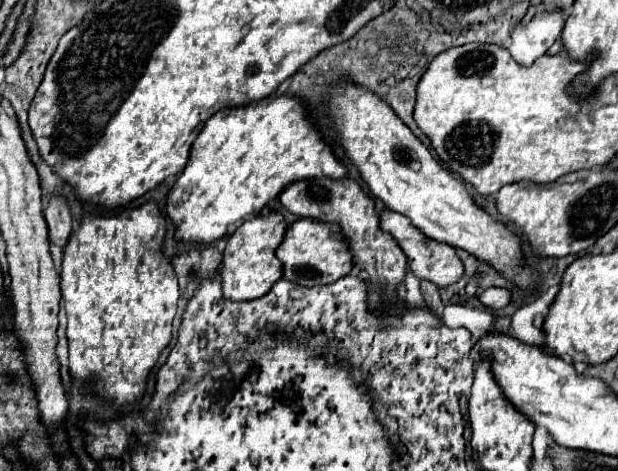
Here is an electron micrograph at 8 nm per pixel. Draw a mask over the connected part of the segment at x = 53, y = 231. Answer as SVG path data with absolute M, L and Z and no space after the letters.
M49 197L49 207L47 207L47 213L45 213L45 219L47 219L51 243L65 249L65 243L69 241L69 235L73 231L71 213L69 213L69 207L67 207L65 199Z

